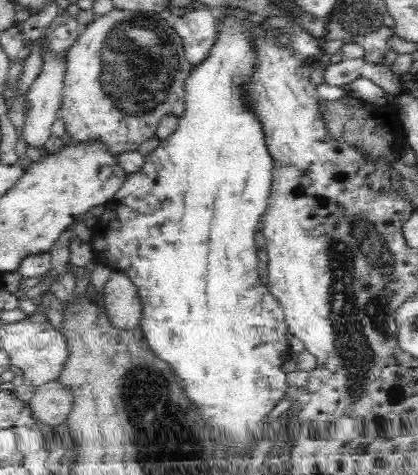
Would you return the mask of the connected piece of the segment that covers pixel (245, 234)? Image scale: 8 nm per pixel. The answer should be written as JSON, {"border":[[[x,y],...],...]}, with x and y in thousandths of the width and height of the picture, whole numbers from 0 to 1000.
{"border":[[[529,34],[517,48],[517,76],[505,105],[486,126],[462,137],[457,152],[440,168],[443,236],[428,246],[419,278],[392,291],[378,309],[344,331],[342,354],[333,362],[309,366],[299,387],[282,398],[270,413],[266,434],[256,425],[251,446],[220,482],[220,507],[213,516],[222,522],[222,537],[234,554],[249,556],[275,571],[294,571],[323,596],[342,642],[342,665],[337,665],[337,693],[347,720],[366,735],[376,754],[404,764],[414,773],[426,796],[443,806],[445,838],[462,844],[471,855],[481,880],[495,880],[500,893],[543,918],[543,935],[553,947],[562,939],[596,935],[591,922],[634,909],[624,884],[644,872],[682,825],[682,787],[672,781],[672,766],[691,758],[691,695],[679,657],[667,634],[653,623],[636,600],[624,598],[617,579],[617,524],[608,507],[615,488],[615,472],[624,455],[634,451],[639,421],[648,387],[653,383],[653,335],[644,322],[644,309],[634,303],[634,280],[624,269],[624,253],[608,232],[591,227],[589,200],[581,185],[605,171],[605,152],[615,147],[617,101],[608,101],[608,76],[600,76],[600,57],[586,51],[586,42],[569,34]]]}

